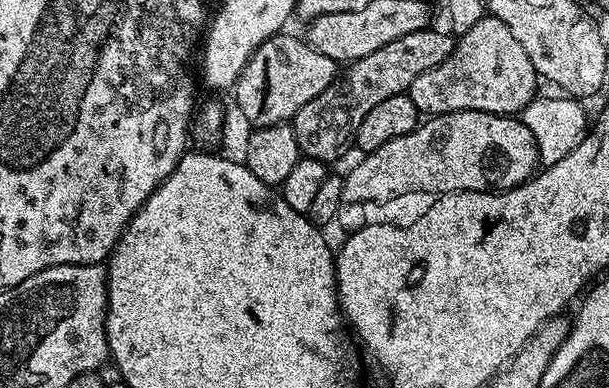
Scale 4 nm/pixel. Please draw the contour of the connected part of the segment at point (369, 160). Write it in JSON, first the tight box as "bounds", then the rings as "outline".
{"bounds":[336,110,539,233],"outline":[[[463,110],[462,112],[444,112],[441,116],[429,116],[425,121],[418,123],[417,128],[411,134],[403,134],[403,138],[391,138],[379,150],[364,153],[361,161],[343,176],[343,198],[337,211],[336,227],[345,228],[346,233],[356,232],[367,223],[365,216],[365,203],[368,200],[393,200],[396,196],[405,196],[408,192],[433,192],[432,194],[444,194],[447,192],[488,192],[490,190],[504,190],[506,188],[515,188],[519,184],[525,183],[538,171],[539,159],[537,153],[536,140],[532,136],[531,130],[524,124],[521,118],[516,115],[496,116],[494,112],[480,112],[479,110]]]}

